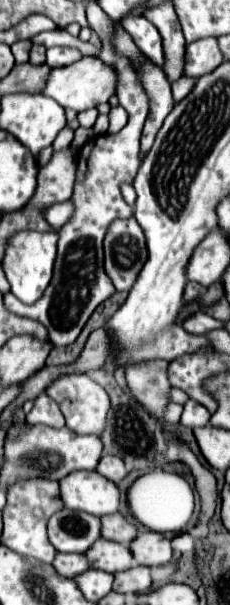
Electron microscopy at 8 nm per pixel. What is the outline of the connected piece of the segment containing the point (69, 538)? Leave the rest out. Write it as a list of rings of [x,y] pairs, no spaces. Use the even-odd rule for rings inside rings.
[[[59,510],[47,522],[49,542],[57,552],[87,552],[87,548],[101,536],[101,522],[87,512]]]

